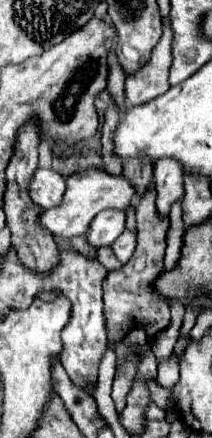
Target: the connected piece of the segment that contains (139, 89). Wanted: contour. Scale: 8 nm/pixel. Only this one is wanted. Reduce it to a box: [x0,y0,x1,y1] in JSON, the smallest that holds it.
[125,18,171,104]

